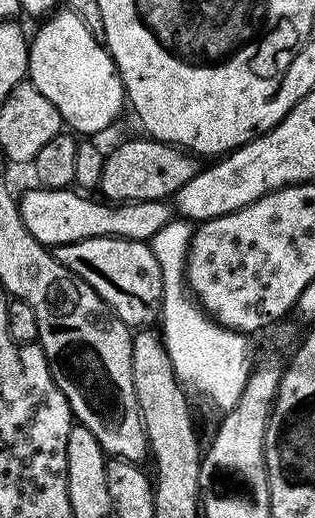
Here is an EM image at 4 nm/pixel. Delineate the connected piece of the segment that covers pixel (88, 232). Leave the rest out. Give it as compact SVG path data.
M38 186L36 190L20 196L23 225L27 225L27 233L31 233L35 241L50 249L59 248L64 243L90 239L92 235L116 235L119 239L150 241L175 215L174 208L165 201L138 203L132 208L133 215L129 215L130 208L125 205L85 207L84 197L76 195L81 193L73 189L47 189Z

